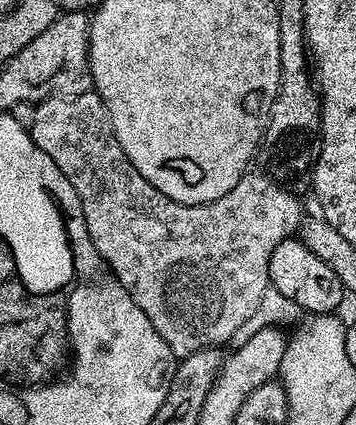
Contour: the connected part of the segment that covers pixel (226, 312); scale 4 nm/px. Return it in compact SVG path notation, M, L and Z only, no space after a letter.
M94 89L64 100L36 103L34 122L27 129L35 144L55 160L59 172L71 180L71 188L75 188L81 201L91 244L95 244L117 283L127 288L135 304L147 312L147 320L167 340L171 352L183 359L209 346L221 348L224 342L232 343L236 330L259 308L263 292L271 289L271 252L300 227L303 221L300 200L279 183L272 182L277 180L268 173L254 172L243 175L227 196L219 196L219 200L207 204L188 206L163 196L155 184L139 176L135 164L119 148L119 140L115 140L111 128L111 116L107 116L107 108Z

